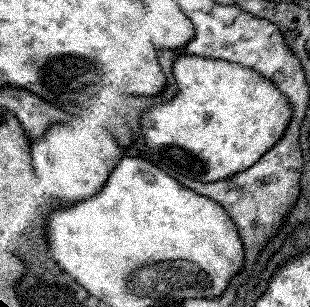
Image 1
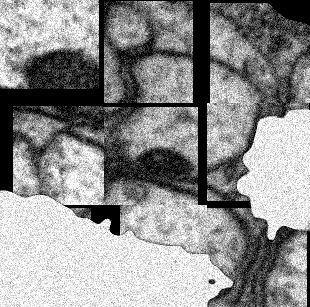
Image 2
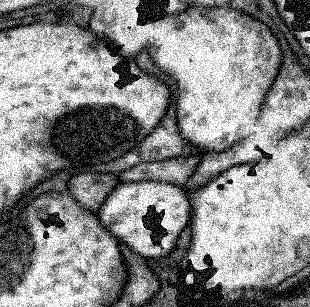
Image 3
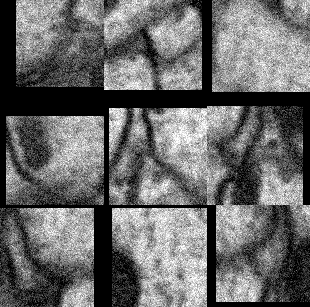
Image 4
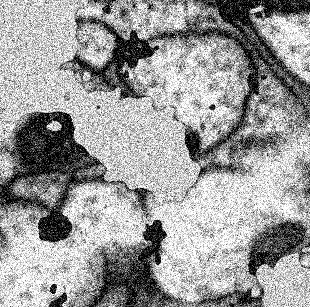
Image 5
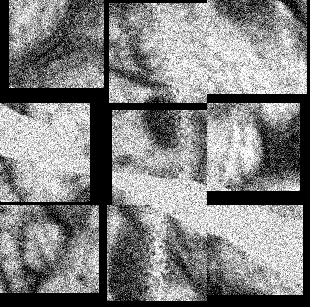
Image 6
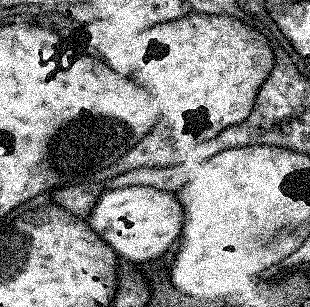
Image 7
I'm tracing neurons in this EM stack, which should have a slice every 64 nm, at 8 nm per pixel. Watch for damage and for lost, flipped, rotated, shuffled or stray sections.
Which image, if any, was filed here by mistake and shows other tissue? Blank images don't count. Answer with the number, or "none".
none

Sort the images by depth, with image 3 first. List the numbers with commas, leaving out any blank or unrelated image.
3, 7, 4, 5, 6, 1, 2

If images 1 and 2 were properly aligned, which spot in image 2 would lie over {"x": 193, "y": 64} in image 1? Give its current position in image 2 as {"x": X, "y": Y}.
{"x": 158, "y": 60}

